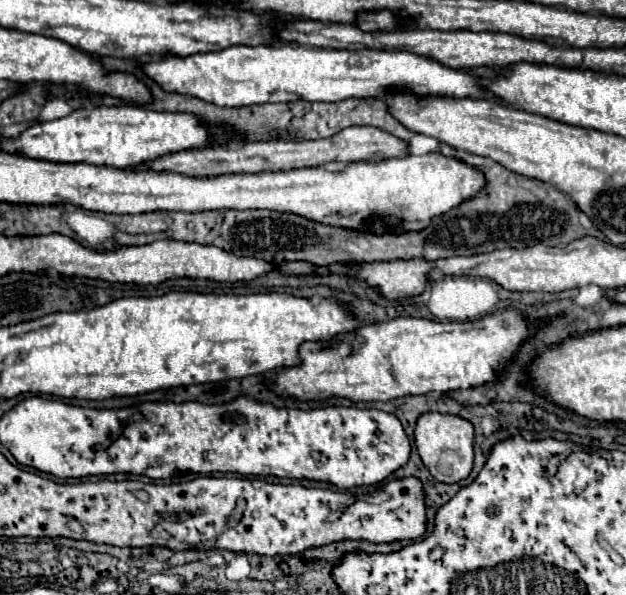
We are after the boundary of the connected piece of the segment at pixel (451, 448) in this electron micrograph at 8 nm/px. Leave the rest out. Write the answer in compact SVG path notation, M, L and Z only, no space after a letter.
M426 412L418 418L416 424L416 448L418 454L424 462L424 466L430 470L430 474L444 484L452 484L452 482L460 482L464 480L474 464L474 452L472 452L472 444L474 444L474 426L454 414L440 414L440 412Z

